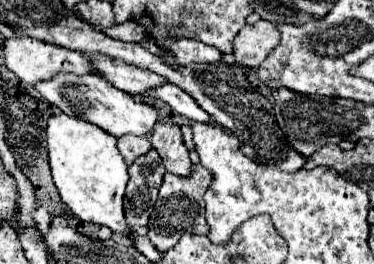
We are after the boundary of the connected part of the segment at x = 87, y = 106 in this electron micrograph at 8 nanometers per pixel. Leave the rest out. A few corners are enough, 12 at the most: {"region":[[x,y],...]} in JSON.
{"region":[[98,74],[34,84],[64,114],[116,138],[148,136],[156,108]]}

